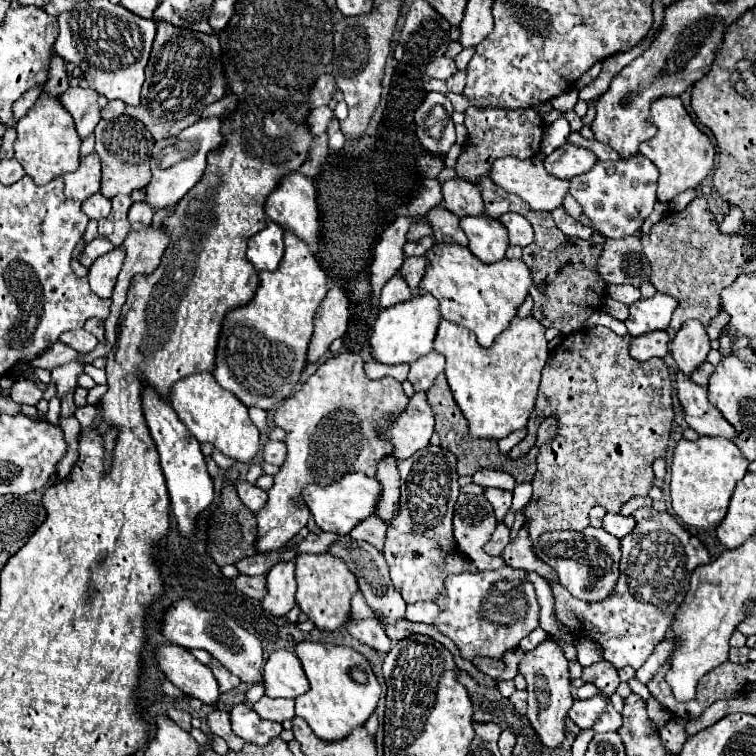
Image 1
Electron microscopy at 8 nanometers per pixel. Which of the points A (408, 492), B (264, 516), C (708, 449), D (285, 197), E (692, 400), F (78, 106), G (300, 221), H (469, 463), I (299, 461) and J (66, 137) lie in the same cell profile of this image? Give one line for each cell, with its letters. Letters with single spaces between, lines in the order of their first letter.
A
B I
C
D G
E
F
H
J

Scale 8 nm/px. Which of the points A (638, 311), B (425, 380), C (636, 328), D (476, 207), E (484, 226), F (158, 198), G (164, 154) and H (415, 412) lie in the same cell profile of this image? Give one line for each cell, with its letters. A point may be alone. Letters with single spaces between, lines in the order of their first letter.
A C
B
D
E
F G
H

